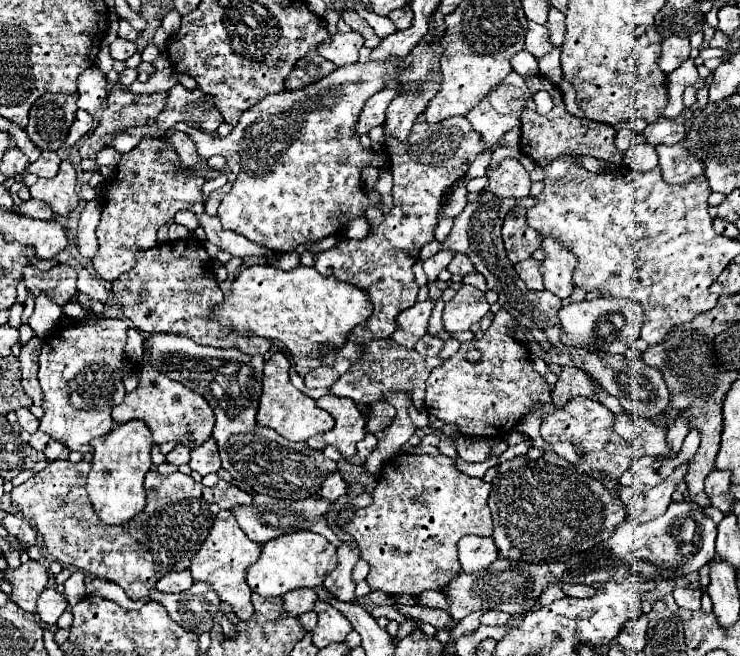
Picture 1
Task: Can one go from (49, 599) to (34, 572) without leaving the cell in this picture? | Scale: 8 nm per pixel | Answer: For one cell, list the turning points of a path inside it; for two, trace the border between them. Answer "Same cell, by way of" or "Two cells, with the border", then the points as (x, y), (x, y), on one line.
Two cells, with the border (36, 613), (37, 599), (39, 598), (39, 595), (48, 587)

